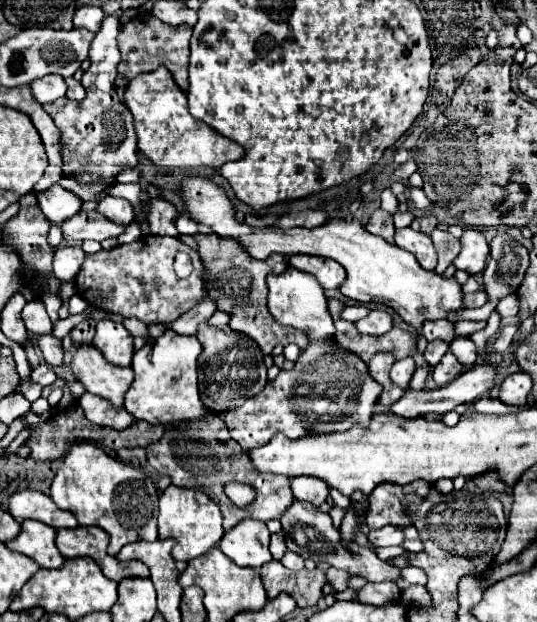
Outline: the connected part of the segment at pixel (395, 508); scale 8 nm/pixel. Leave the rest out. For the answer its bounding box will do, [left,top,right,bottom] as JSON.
[366,479,431,530]

